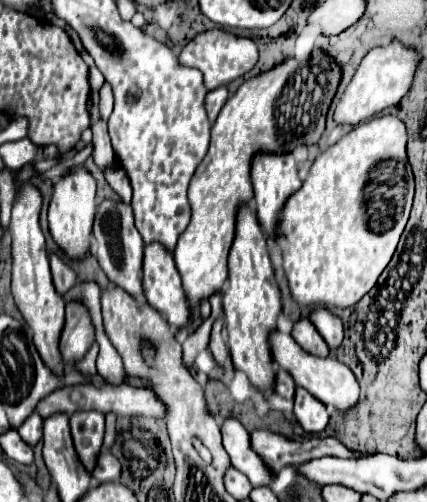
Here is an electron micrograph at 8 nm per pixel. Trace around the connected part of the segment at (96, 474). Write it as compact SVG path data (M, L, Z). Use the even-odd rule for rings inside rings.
M100 452L98 456L98 464L92 472L92 478L98 480L100 484L106 482L118 482L120 480L120 462L116 460L116 456L112 456L110 452Z

